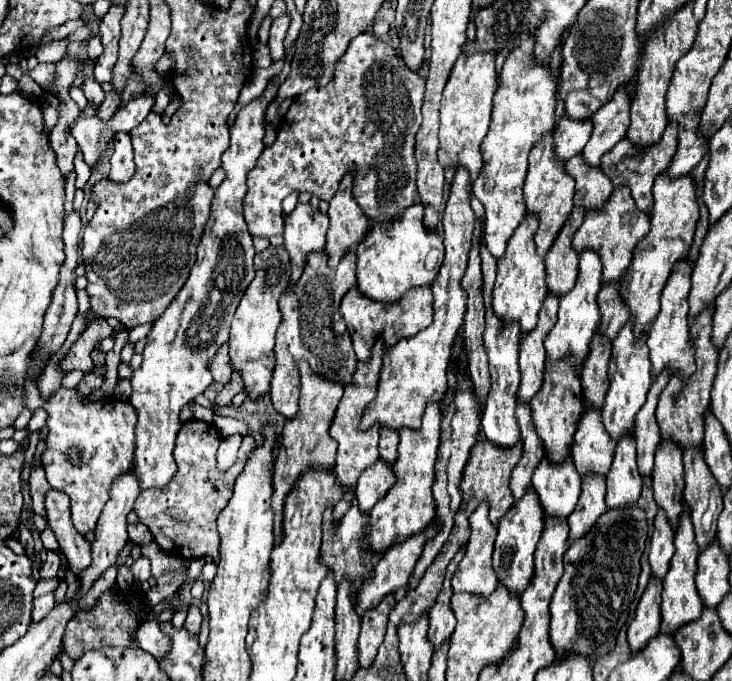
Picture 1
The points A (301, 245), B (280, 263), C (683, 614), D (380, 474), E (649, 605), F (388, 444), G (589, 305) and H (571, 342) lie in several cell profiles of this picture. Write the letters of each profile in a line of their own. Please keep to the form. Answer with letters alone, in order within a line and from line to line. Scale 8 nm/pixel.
A
B
C
D
E
F
G H

